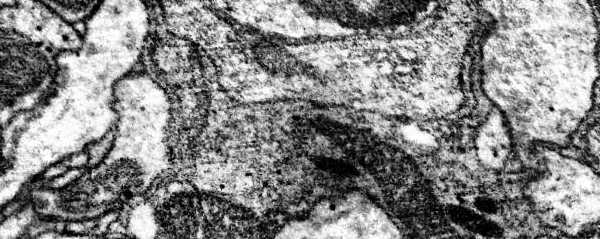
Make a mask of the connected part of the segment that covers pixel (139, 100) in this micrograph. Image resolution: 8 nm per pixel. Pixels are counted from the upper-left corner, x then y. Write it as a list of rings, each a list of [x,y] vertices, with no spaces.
[[[141,72],[137,76],[123,76],[115,86],[115,94],[119,122],[109,154],[101,164],[63,190],[33,190],[31,202],[41,216],[59,220],[97,218],[113,208],[119,208],[121,204],[117,202],[125,202],[133,194],[145,194],[153,180],[171,168],[171,98],[167,92],[147,72]]]

